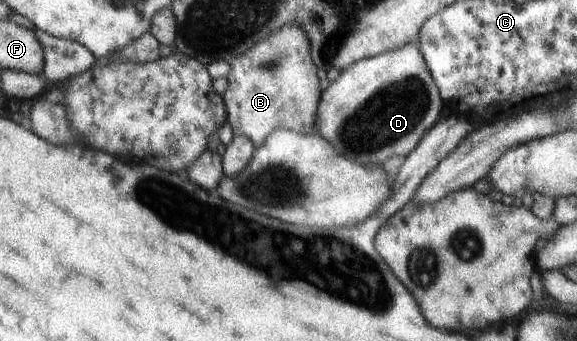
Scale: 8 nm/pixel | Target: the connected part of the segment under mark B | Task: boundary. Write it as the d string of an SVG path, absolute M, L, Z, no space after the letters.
M283 25L283 29L267 35L265 41L259 41L242 55L234 56L229 65L229 86L222 97L226 108L226 121L232 128L233 136L247 137L259 149L275 130L287 129L306 135L315 132L317 107L321 103L322 90L317 76L317 65L311 58L311 43L299 25Z

